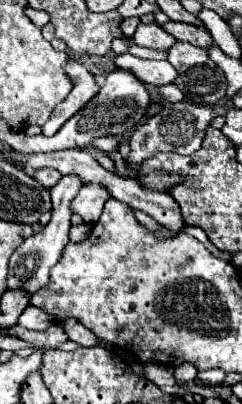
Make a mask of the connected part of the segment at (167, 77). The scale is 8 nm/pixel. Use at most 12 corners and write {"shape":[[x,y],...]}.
{"shape":[[129,53],[115,65],[155,87],[171,85],[177,71],[167,59],[147,61]]}

